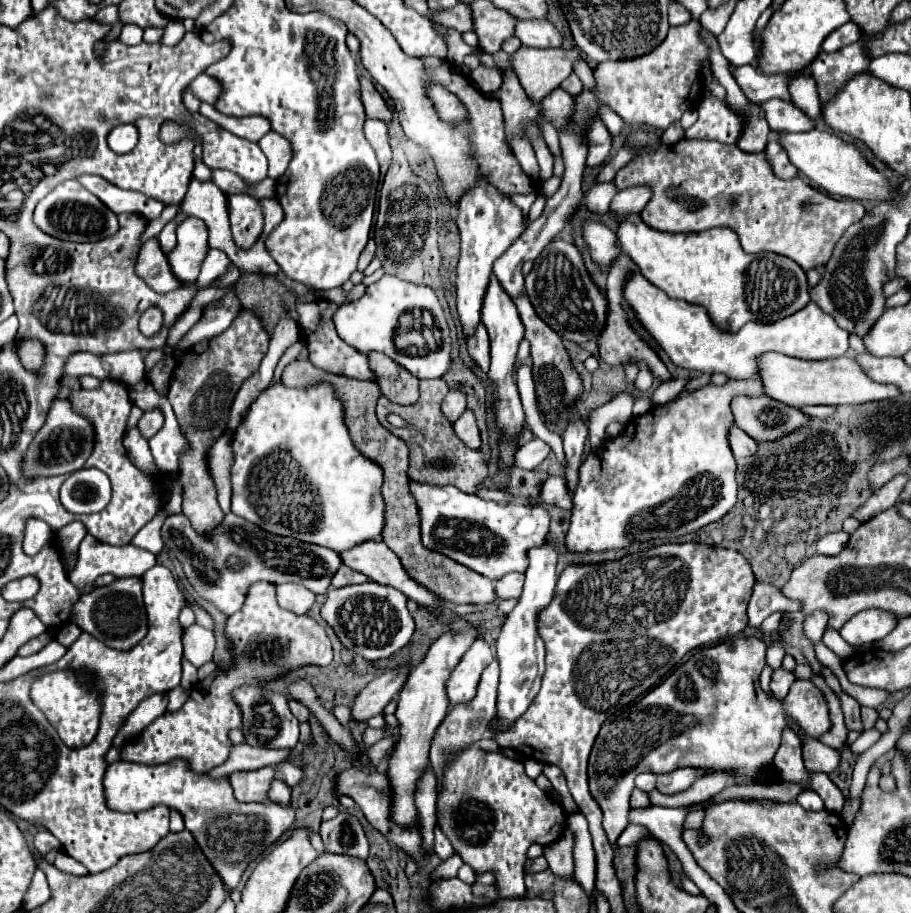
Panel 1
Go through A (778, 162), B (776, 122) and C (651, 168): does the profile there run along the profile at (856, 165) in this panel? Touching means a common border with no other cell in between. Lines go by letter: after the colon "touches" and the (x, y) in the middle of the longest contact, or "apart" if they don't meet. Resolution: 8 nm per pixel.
A: touches (786, 154)
B: touches (795, 132)
C: touches (834, 195)

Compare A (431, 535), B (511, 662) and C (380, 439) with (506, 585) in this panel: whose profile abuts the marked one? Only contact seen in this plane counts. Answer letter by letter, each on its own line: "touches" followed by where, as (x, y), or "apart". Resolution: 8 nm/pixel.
A: touches (509, 573)
B: touches (523, 585)
C: touches (495, 590)

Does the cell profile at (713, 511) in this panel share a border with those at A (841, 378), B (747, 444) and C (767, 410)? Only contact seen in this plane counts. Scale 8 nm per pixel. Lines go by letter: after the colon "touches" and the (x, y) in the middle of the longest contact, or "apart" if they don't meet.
A: touches (760, 385)
B: touches (729, 442)
C: touches (736, 397)

